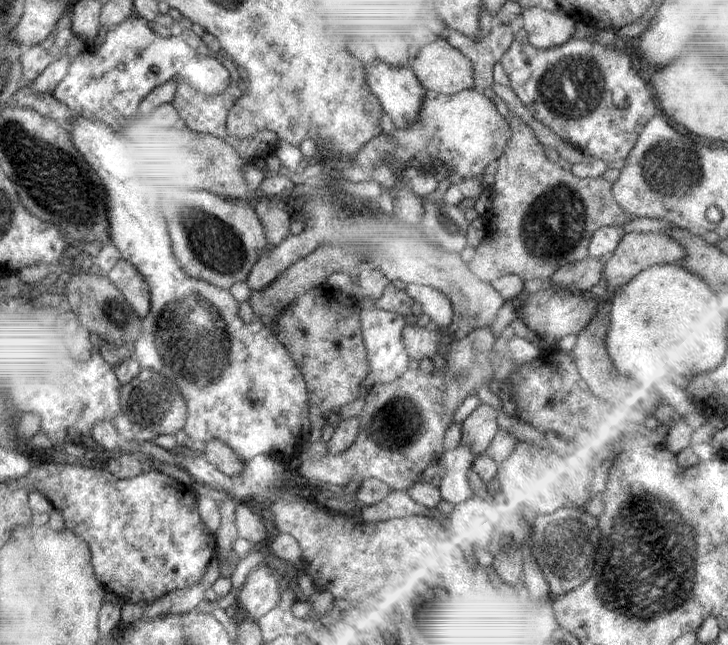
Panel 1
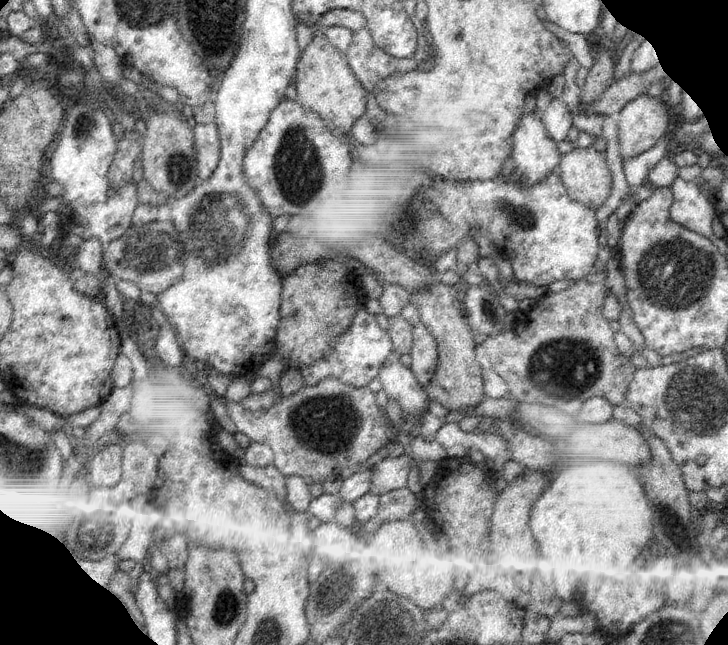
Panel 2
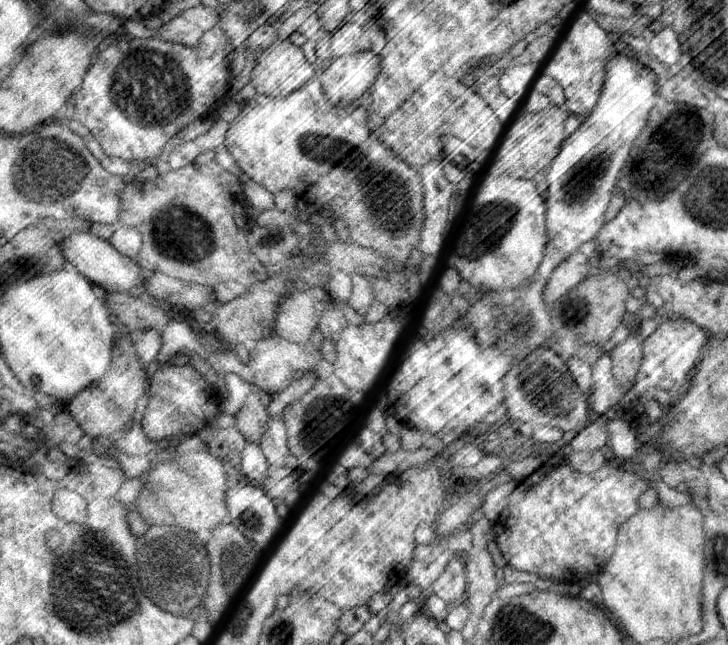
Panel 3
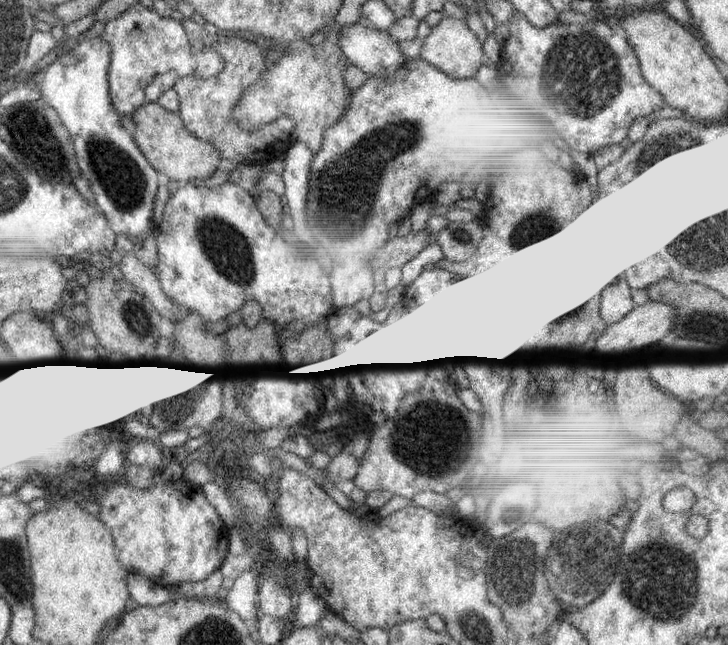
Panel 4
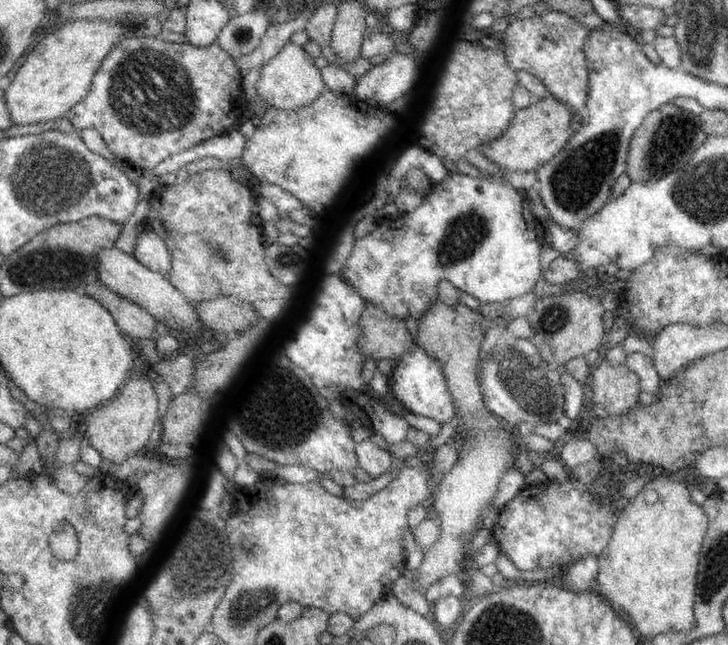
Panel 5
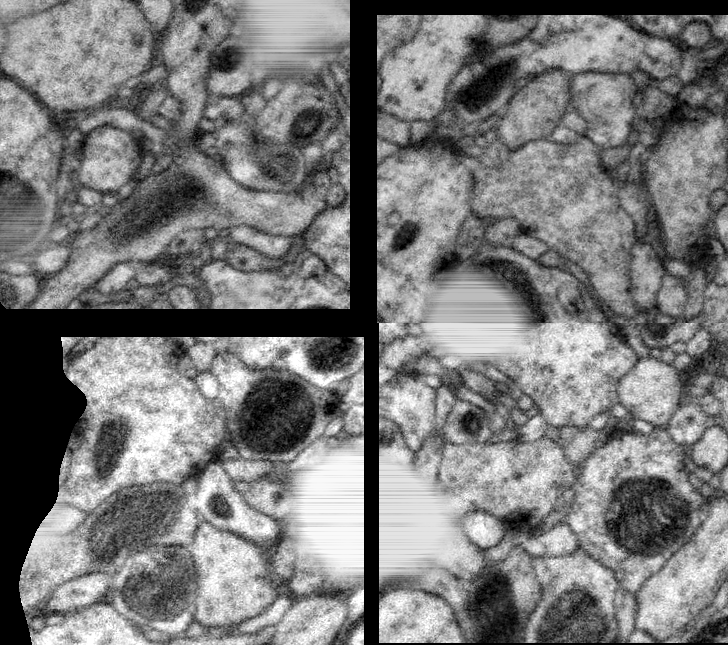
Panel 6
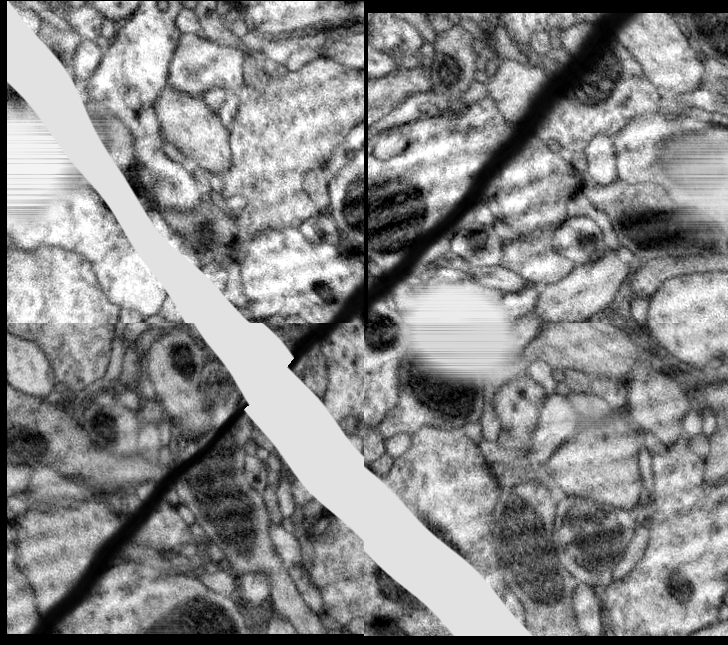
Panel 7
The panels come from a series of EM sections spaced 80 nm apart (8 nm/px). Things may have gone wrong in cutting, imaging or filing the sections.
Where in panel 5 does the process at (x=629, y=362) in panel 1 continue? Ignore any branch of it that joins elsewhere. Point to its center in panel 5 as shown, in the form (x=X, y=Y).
(x=61, y=349)

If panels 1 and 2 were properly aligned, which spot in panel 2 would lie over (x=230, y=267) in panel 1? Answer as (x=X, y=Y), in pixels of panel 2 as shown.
(x=293, y=194)

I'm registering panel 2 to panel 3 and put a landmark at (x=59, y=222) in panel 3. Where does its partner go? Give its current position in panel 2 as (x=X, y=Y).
(x=657, y=437)

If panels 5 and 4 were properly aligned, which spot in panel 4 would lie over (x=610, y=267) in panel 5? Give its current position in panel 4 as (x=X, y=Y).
(x=89, y=260)

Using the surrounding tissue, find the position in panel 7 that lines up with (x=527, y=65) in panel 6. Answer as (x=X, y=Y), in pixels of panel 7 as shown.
(x=151, y=136)

